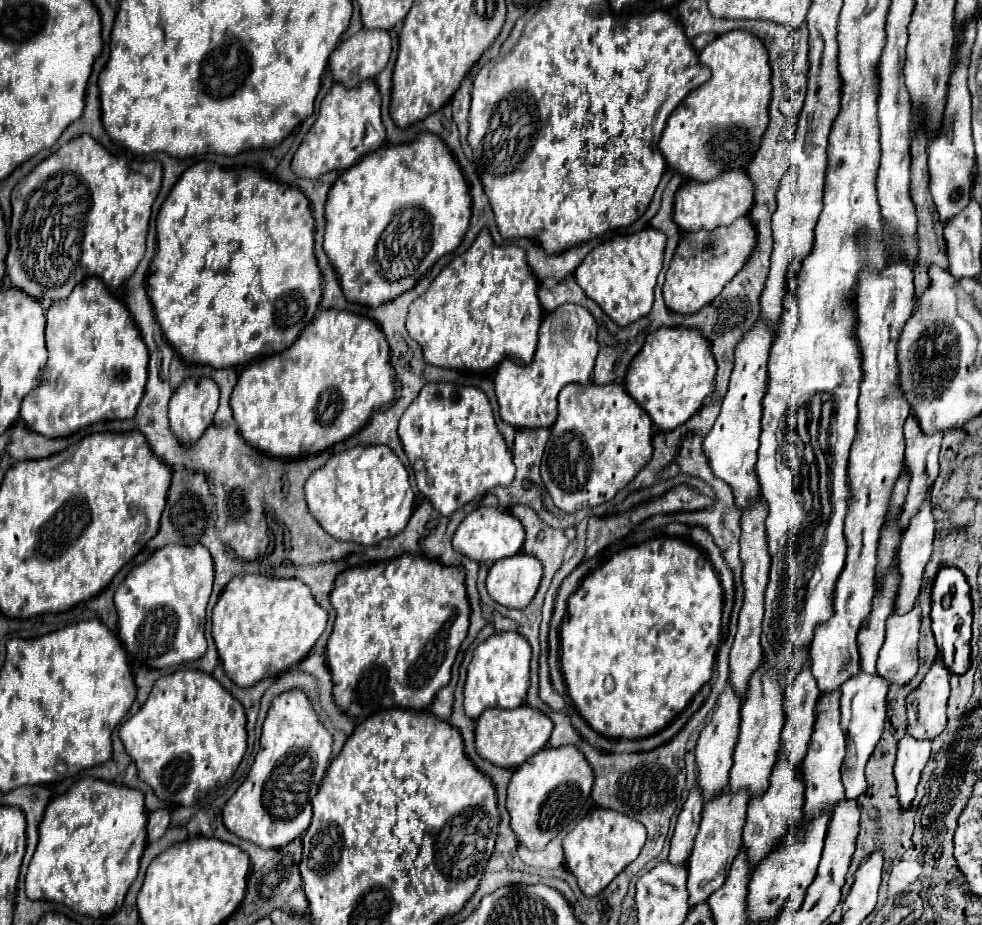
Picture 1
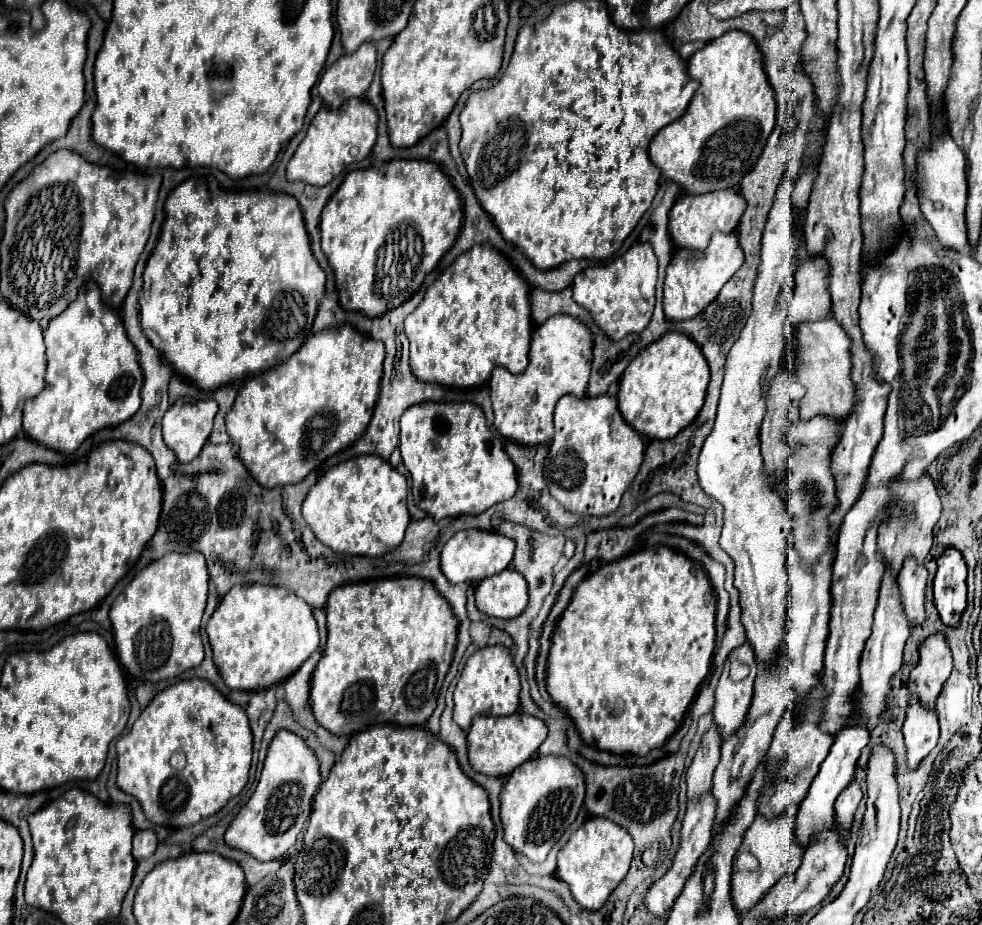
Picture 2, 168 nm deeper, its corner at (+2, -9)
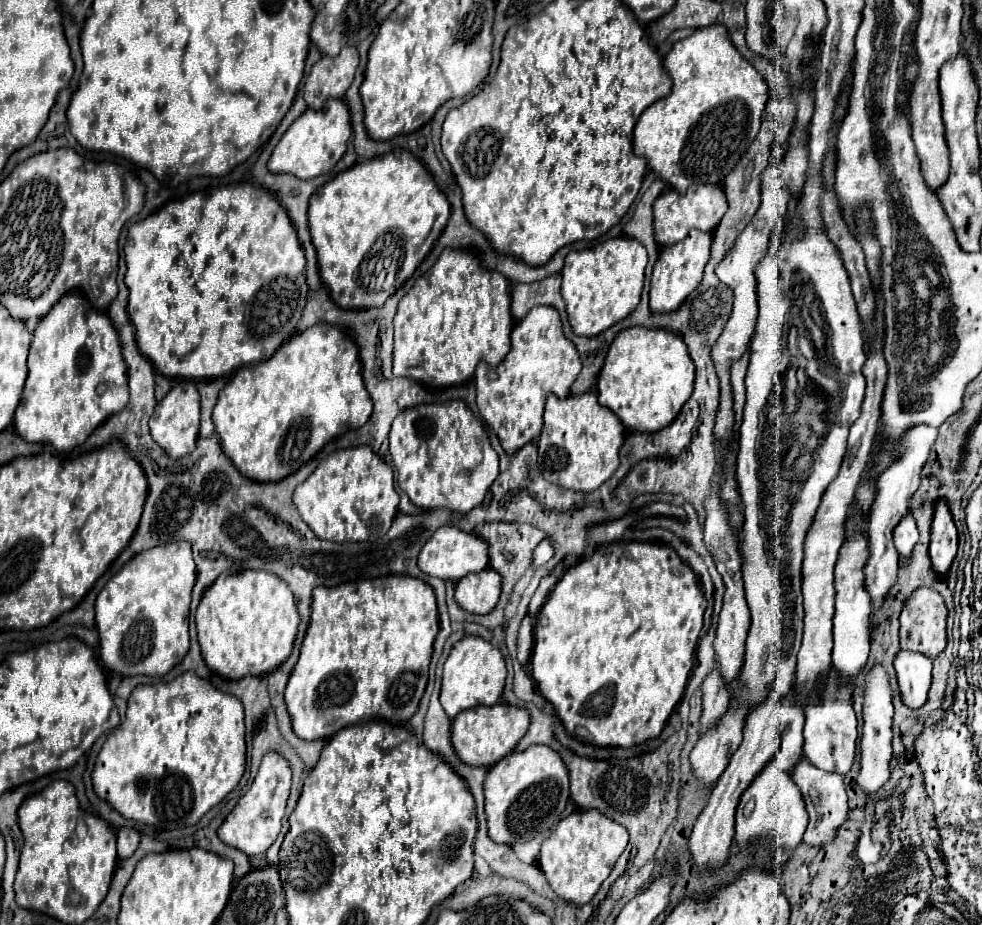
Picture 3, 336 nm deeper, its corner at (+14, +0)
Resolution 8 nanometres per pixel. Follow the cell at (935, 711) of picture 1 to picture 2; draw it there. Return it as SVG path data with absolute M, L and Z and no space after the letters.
M936 632L920 644L920 660L918 666L914 666L910 672L908 688L910 692L916 692L920 696L926 708L934 708L936 698L950 672L952 672L952 652L946 642L946 634Z

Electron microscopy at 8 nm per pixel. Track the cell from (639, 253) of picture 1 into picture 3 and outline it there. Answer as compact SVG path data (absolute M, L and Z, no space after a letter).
M630 237L608 239L592 249L568 253L562 269L562 297L574 333L594 337L628 317L640 303L646 261L646 249Z

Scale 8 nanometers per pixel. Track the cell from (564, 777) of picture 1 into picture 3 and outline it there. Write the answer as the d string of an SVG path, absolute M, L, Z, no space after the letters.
M532 745L526 751L514 751L490 767L484 797L488 835L496 843L530 841L538 833L554 827L568 803L568 769L560 755L546 745Z

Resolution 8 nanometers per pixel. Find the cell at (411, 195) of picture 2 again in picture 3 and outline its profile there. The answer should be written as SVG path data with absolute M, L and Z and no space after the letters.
M388 153L364 163L356 163L336 179L328 181L310 197L310 235L318 253L320 279L330 289L332 301L342 309L382 307L398 287L416 271L430 253L450 217L450 203L438 189L428 169L410 153Z

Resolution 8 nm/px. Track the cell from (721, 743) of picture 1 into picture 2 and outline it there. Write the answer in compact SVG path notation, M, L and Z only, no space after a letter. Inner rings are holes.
M742 644L734 648L724 664L724 672L716 686L716 706L714 706L714 724L720 728L722 738L726 738L730 732L738 730L744 720L752 698L754 678L758 672L758 664L754 664L754 650L750 644ZM732 658L738 658L742 664L748 666L748 674L740 680L734 680L730 676Z

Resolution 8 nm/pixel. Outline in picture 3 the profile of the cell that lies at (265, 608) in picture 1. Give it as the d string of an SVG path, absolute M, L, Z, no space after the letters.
M246 569L236 575L224 571L206 589L196 611L198 643L202 649L202 657L214 673L226 679L242 679L242 675L266 675L278 669L292 653L298 625L300 625L300 613L296 609L296 599L288 583L282 581L278 575L252 569Z

